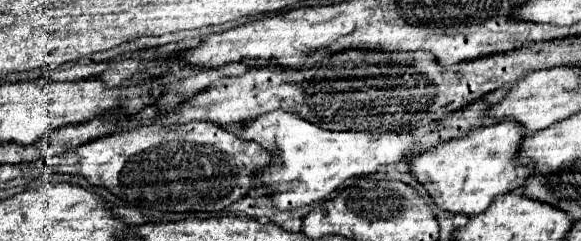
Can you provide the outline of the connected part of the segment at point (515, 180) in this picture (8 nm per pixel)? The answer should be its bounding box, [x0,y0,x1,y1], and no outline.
[409,119,531,217]

